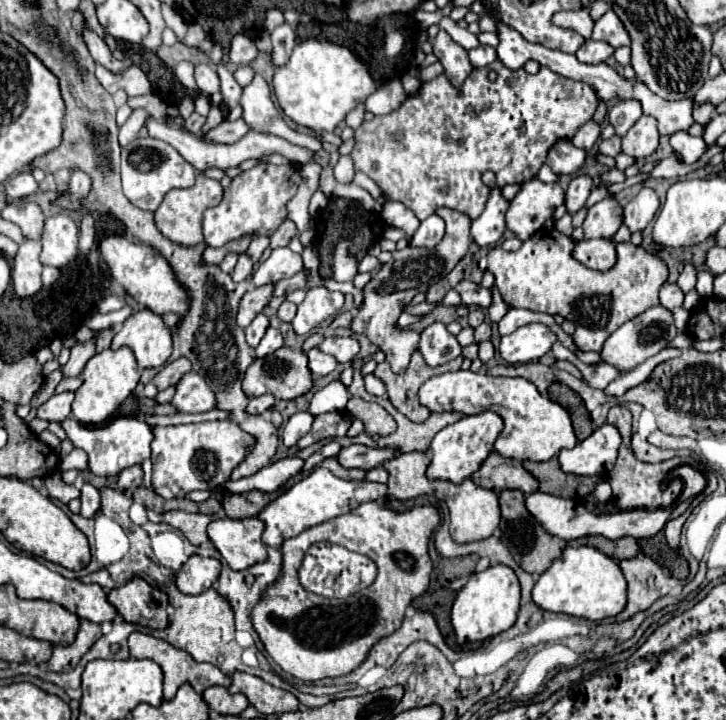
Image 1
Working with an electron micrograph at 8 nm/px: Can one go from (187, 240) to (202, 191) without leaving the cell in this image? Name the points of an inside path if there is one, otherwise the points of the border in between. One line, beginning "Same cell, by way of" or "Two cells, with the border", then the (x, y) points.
Same cell, by way of (196, 215)

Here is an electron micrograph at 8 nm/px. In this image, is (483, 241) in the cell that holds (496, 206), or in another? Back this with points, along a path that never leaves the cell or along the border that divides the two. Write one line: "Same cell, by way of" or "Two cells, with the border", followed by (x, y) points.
Same cell, by way of (485, 224)

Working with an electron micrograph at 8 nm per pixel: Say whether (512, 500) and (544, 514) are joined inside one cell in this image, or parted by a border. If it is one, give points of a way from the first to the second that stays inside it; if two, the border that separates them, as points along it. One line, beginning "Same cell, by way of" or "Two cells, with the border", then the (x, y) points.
Two cells, with the border (525, 494), (524, 505), (530, 512), (530, 515), (550, 535), (560, 537), (560, 539), (567, 542)

